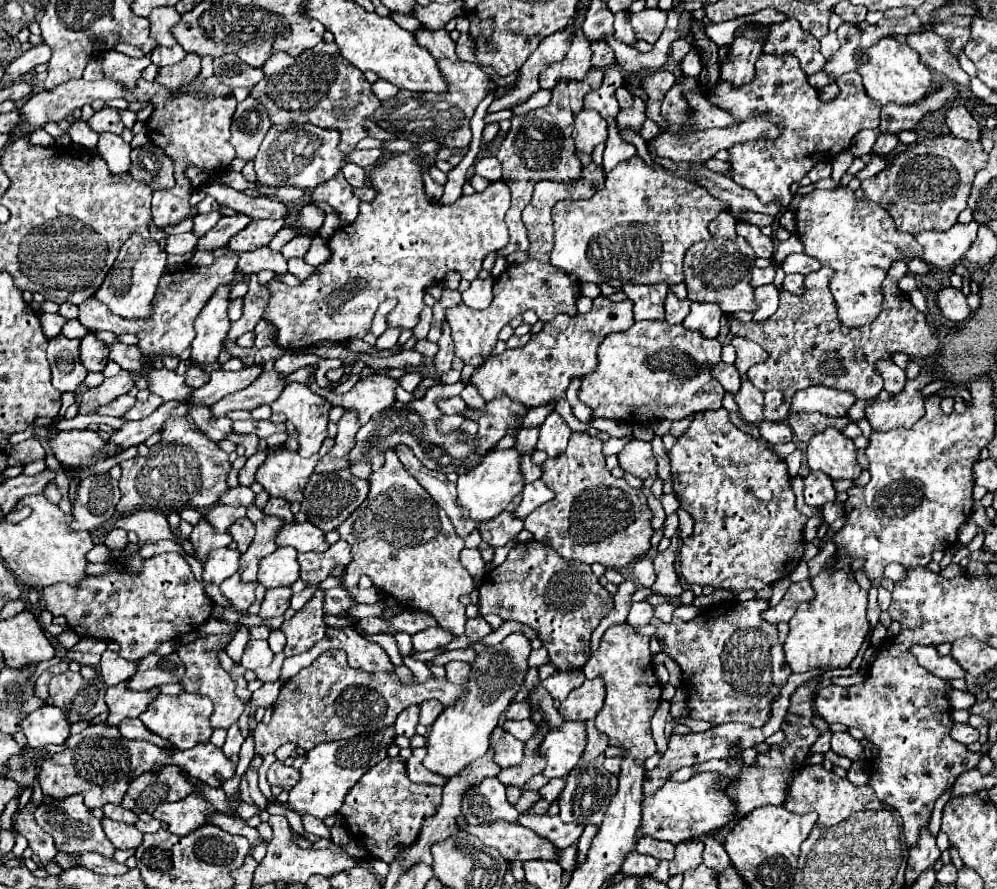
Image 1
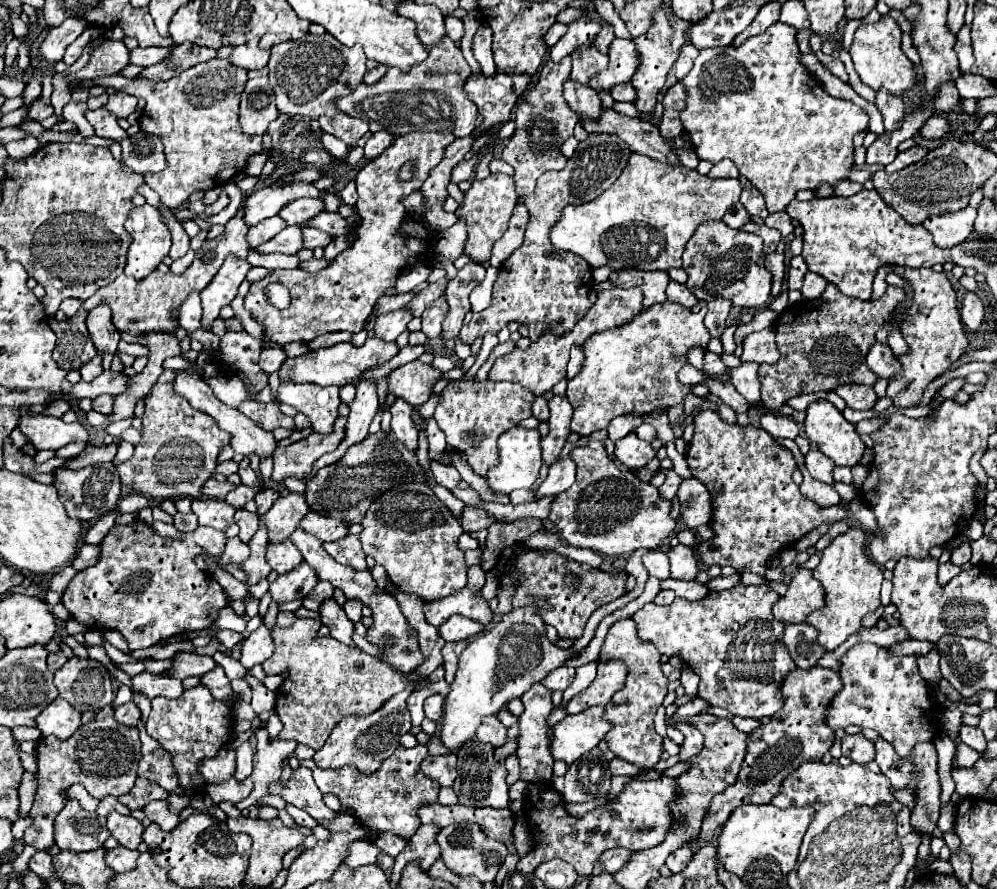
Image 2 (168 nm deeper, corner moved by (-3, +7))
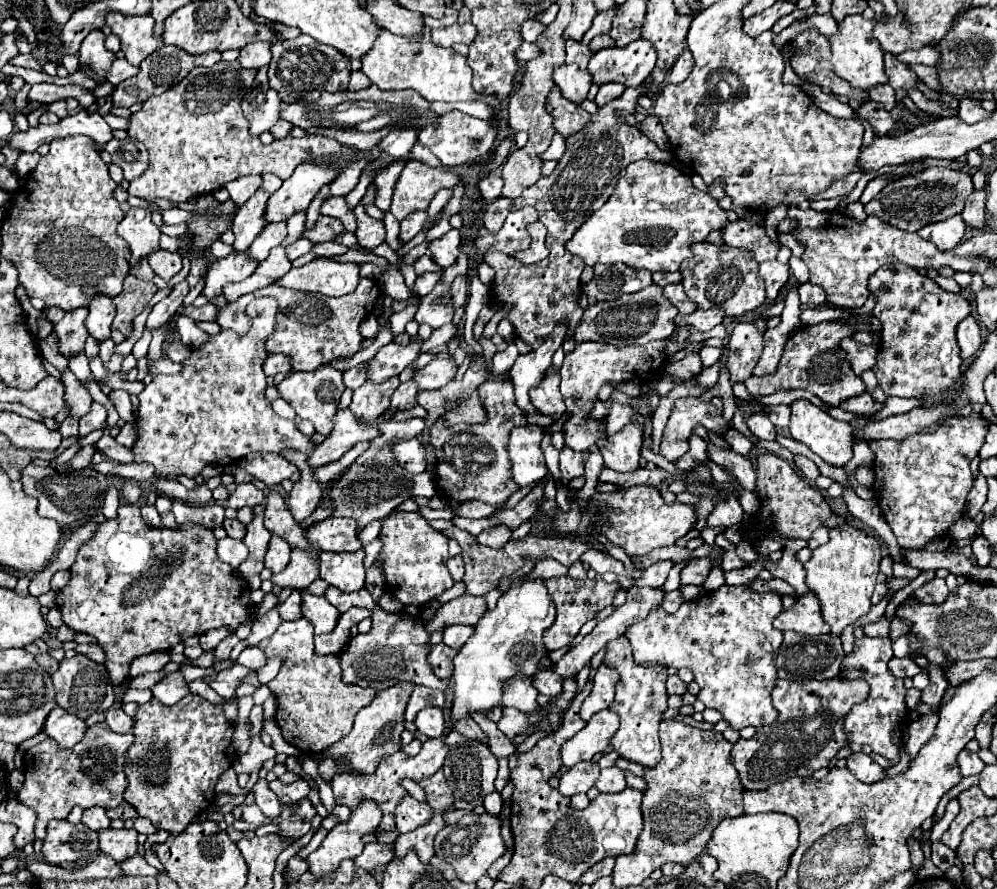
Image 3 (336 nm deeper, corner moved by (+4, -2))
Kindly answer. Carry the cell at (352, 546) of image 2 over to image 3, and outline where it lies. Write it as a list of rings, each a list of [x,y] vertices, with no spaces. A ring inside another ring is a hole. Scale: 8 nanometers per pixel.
[[[345,552],[345,554],[321,554],[321,578],[343,590],[343,592],[355,592],[365,586],[365,552]]]

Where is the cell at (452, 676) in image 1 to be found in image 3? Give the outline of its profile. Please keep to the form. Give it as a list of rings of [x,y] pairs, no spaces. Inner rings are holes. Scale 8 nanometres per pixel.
[[[435,644],[429,654],[429,664],[433,666],[439,678],[449,678],[453,674],[453,658],[457,650],[449,648],[447,644]]]

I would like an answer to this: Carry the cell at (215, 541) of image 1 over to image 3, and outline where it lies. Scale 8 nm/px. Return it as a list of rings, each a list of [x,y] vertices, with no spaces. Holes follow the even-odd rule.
[[[179,500],[173,502],[171,506],[171,512],[175,514],[177,518],[177,524],[201,524],[205,528],[215,528],[215,526],[221,526],[223,520],[225,520],[225,514],[223,514],[223,506],[219,504],[207,504],[207,506],[187,506]]]

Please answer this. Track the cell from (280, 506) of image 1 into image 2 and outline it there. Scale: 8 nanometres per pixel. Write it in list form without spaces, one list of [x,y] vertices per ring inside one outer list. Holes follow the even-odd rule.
[[[262,489],[262,491],[258,491],[258,495],[254,497],[254,501],[258,505],[258,515],[266,513],[278,497],[280,497],[280,493],[276,489]]]

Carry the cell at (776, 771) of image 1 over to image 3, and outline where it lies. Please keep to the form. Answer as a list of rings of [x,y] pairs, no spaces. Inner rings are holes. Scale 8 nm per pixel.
[[[777,680],[773,690],[773,706],[781,706],[777,720],[769,726],[757,728],[757,734],[751,740],[741,738],[733,746],[731,756],[739,776],[749,776],[753,788],[765,790],[767,786],[779,782],[779,778],[811,776],[815,770],[829,766],[831,758],[835,758],[841,748],[849,746],[843,730],[845,714],[867,696],[869,684],[863,680]]]

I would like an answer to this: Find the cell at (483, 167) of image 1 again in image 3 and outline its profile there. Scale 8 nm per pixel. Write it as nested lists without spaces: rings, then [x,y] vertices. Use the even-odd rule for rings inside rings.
[[[489,174],[479,182],[479,190],[487,202],[497,200],[501,196],[501,188],[503,188],[503,178],[497,174]]]

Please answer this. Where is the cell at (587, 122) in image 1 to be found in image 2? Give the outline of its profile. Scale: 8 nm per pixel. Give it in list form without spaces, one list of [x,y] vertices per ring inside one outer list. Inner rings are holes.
[[[568,79],[564,85],[564,99],[580,119],[584,115],[592,121],[598,121],[602,115],[602,101],[590,85],[576,85],[576,81]]]

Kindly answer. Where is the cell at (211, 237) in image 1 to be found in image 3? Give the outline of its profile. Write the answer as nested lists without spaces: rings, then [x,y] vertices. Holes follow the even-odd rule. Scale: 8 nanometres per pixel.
[[[305,162],[297,166],[291,178],[269,198],[269,222],[285,222],[293,212],[307,210],[317,192],[339,176],[339,168],[323,162]]]

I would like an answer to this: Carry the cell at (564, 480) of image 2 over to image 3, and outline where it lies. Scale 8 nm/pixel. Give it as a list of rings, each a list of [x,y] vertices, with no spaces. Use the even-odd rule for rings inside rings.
[[[563,446],[561,450],[561,474],[563,474],[563,484],[573,480],[575,476],[583,476],[583,456],[569,446]]]

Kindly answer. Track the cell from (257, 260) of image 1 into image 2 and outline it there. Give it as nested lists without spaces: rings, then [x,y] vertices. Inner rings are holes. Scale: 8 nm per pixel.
[[[286,227],[276,237],[266,241],[264,245],[258,245],[254,251],[258,253],[286,253],[296,255],[302,249],[302,229],[300,227]]]

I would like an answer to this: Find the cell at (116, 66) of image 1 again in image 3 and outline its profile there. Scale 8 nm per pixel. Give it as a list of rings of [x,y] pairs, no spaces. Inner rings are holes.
[[[91,30],[79,48],[79,62],[83,66],[89,66],[87,76],[91,76],[97,82],[103,82],[105,70],[113,60],[115,60],[113,52],[105,48],[105,34],[101,30]]]

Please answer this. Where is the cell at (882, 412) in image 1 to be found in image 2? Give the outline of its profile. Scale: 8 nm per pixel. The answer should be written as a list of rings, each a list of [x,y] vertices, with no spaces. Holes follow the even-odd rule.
[[[920,267],[920,269],[906,269],[904,277],[914,287],[910,311],[902,321],[902,335],[910,347],[910,353],[898,357],[898,361],[902,363],[902,373],[900,377],[894,377],[888,383],[886,397],[892,399],[894,407],[916,407],[922,401],[922,395],[930,385],[930,381],[964,355],[968,339],[964,335],[964,327],[958,315],[956,291],[952,289],[944,273]]]

